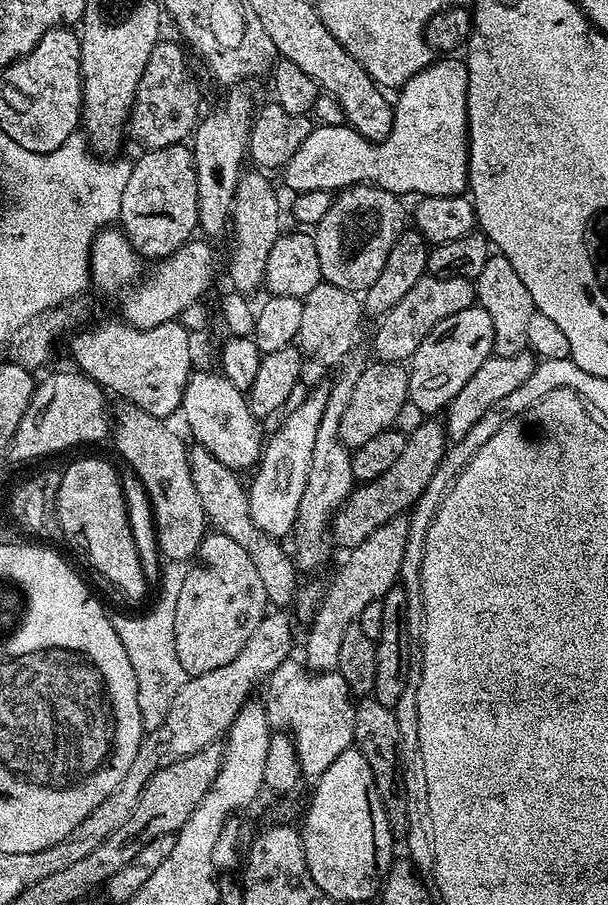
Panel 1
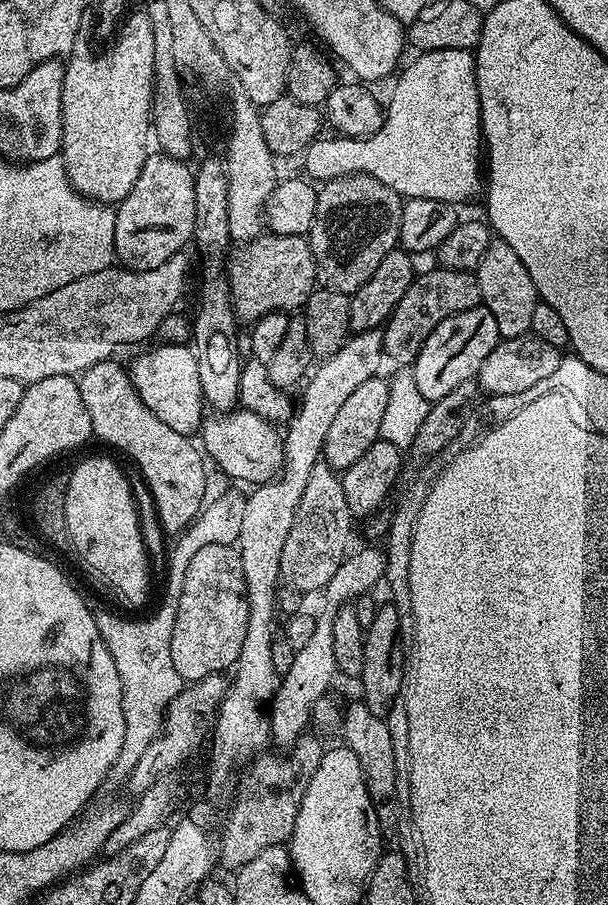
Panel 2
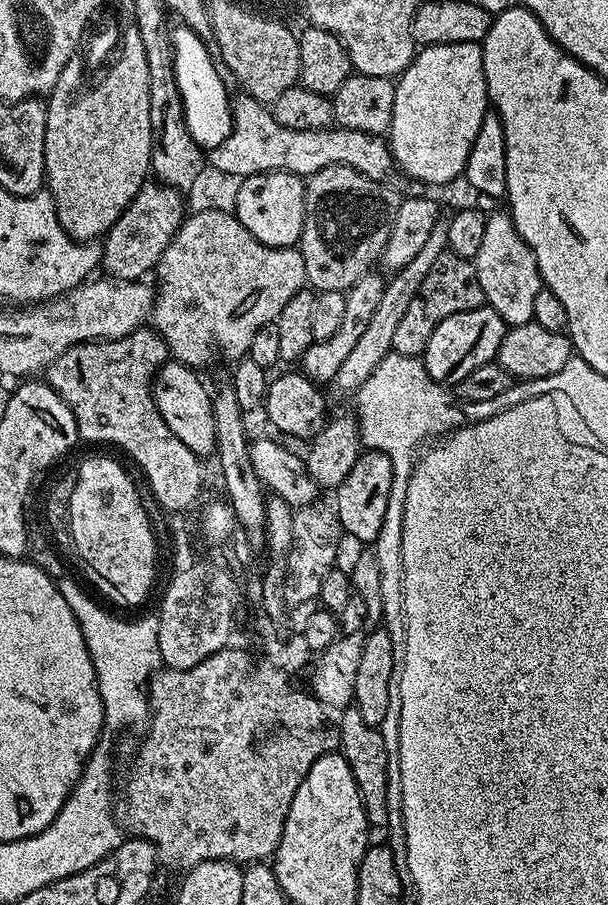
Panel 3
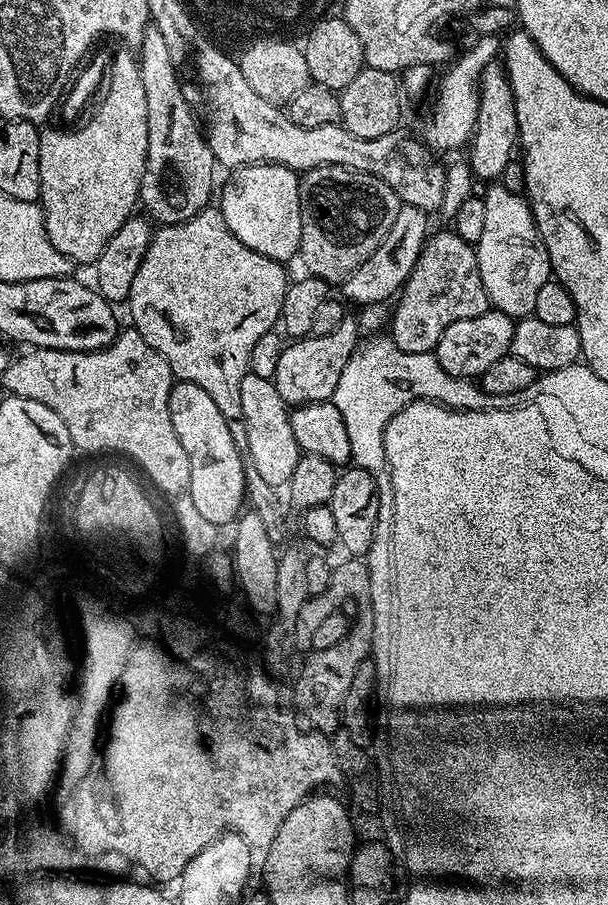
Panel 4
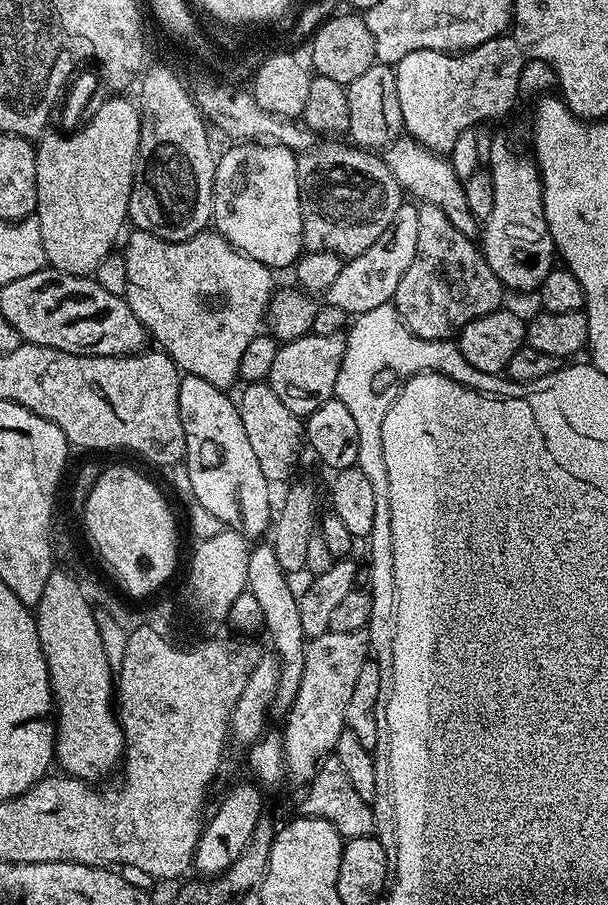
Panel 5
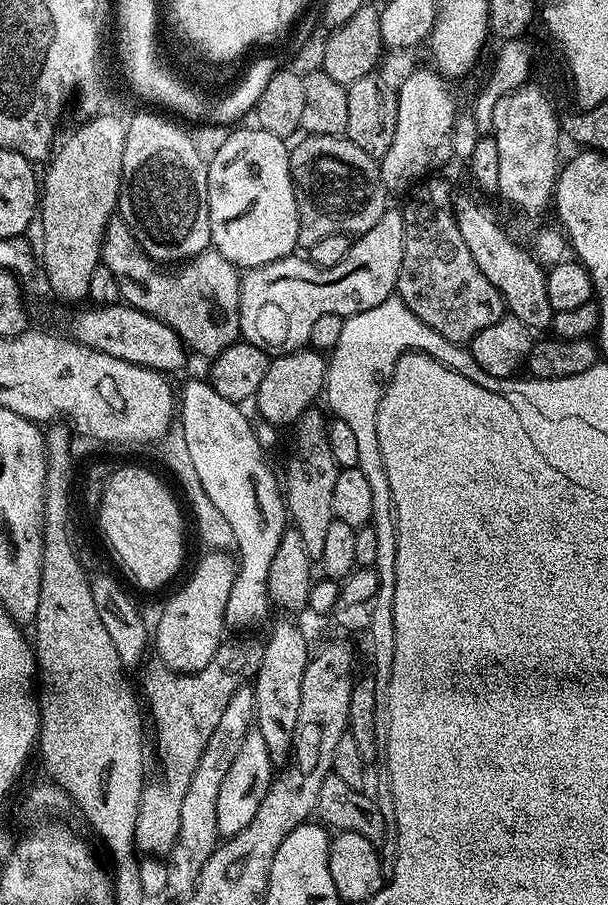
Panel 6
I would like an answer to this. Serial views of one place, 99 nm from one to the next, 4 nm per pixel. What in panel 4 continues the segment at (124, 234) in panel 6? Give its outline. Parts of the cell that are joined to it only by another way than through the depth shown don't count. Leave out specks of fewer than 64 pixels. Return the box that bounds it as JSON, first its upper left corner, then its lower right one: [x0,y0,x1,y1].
[126,206,290,446]

